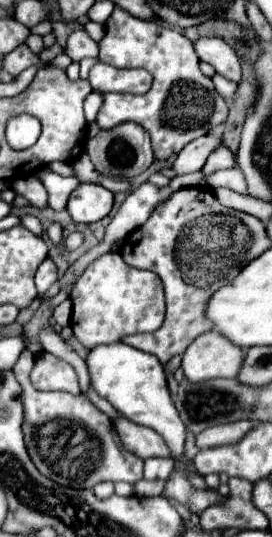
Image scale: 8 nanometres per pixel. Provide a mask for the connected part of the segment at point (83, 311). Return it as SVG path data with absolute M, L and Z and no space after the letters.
M116 251L100 255L86 267L74 283L70 301L70 327L86 349L94 349L100 343L116 343L124 335L154 333L164 321L164 287L160 277L152 271L128 267Z

